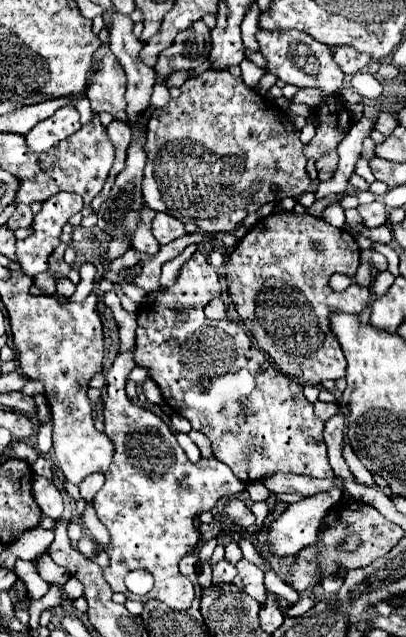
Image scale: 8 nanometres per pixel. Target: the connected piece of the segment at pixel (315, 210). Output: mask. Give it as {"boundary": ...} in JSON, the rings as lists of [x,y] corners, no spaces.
{"boundary":[[[348,192],[334,193],[333,195],[329,195],[316,201],[310,208],[307,208],[306,213],[316,217],[322,217],[322,213],[326,207],[349,195],[350,194]]]}

